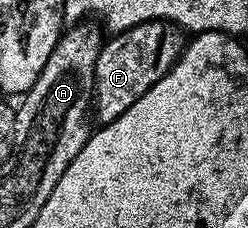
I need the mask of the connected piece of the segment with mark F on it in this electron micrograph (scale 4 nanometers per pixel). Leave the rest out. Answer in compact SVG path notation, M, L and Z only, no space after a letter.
M165 19L148 21L127 31L111 34L103 42L96 57L93 118L102 125L116 121L116 117L123 115L132 104L140 101L140 97L144 97L144 93L148 93L148 89L152 89L152 85L160 81L160 77L174 68L174 62L182 55L183 46L182 28Z

